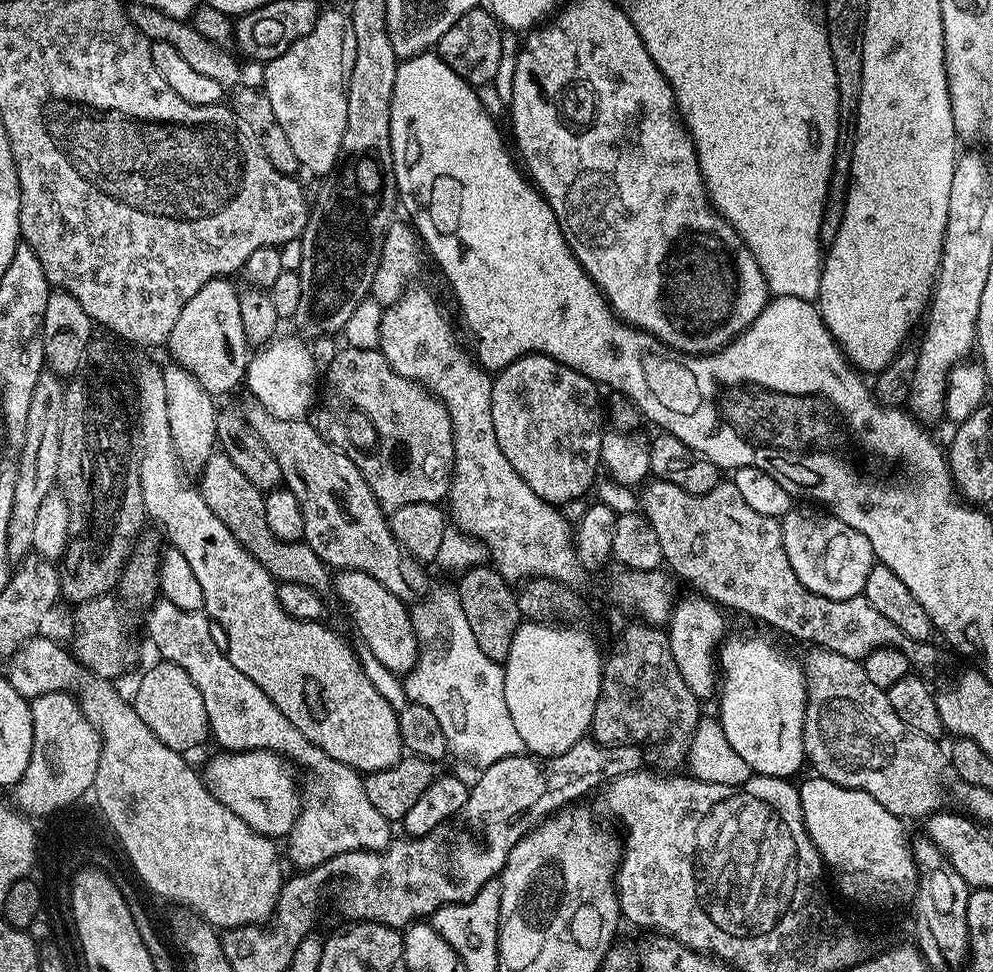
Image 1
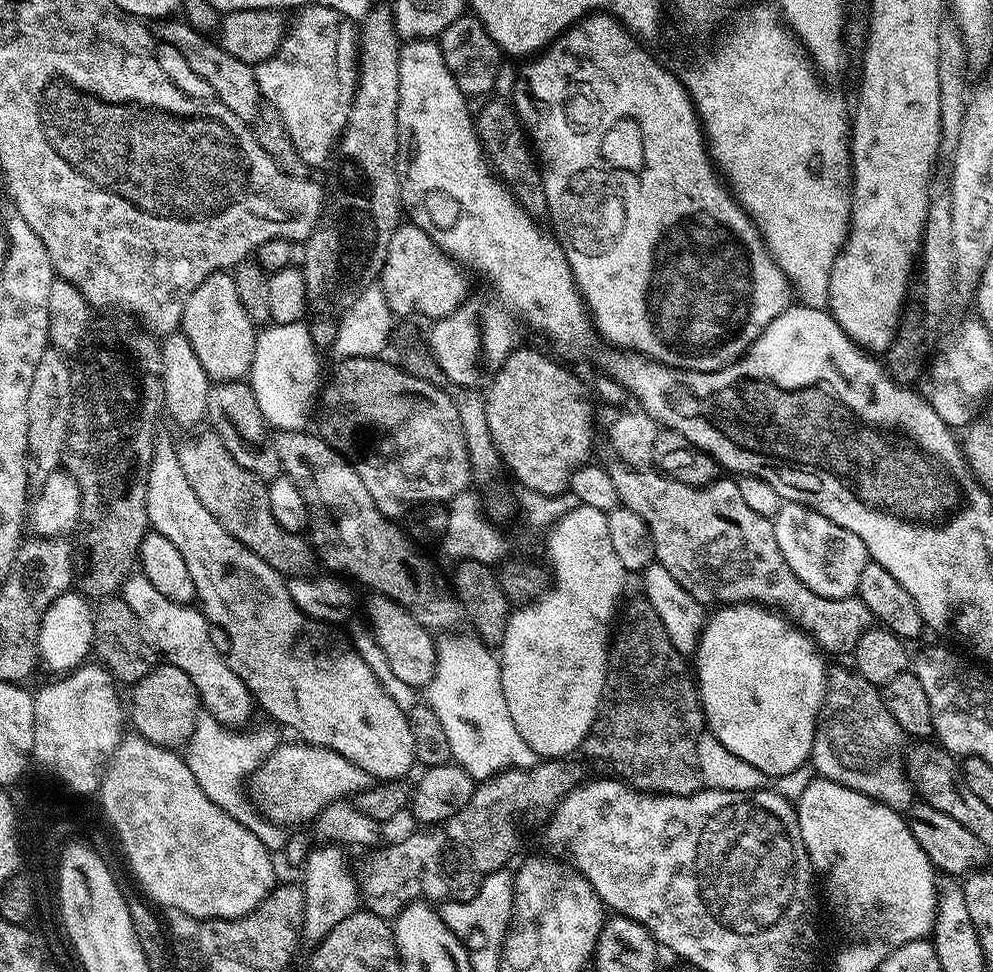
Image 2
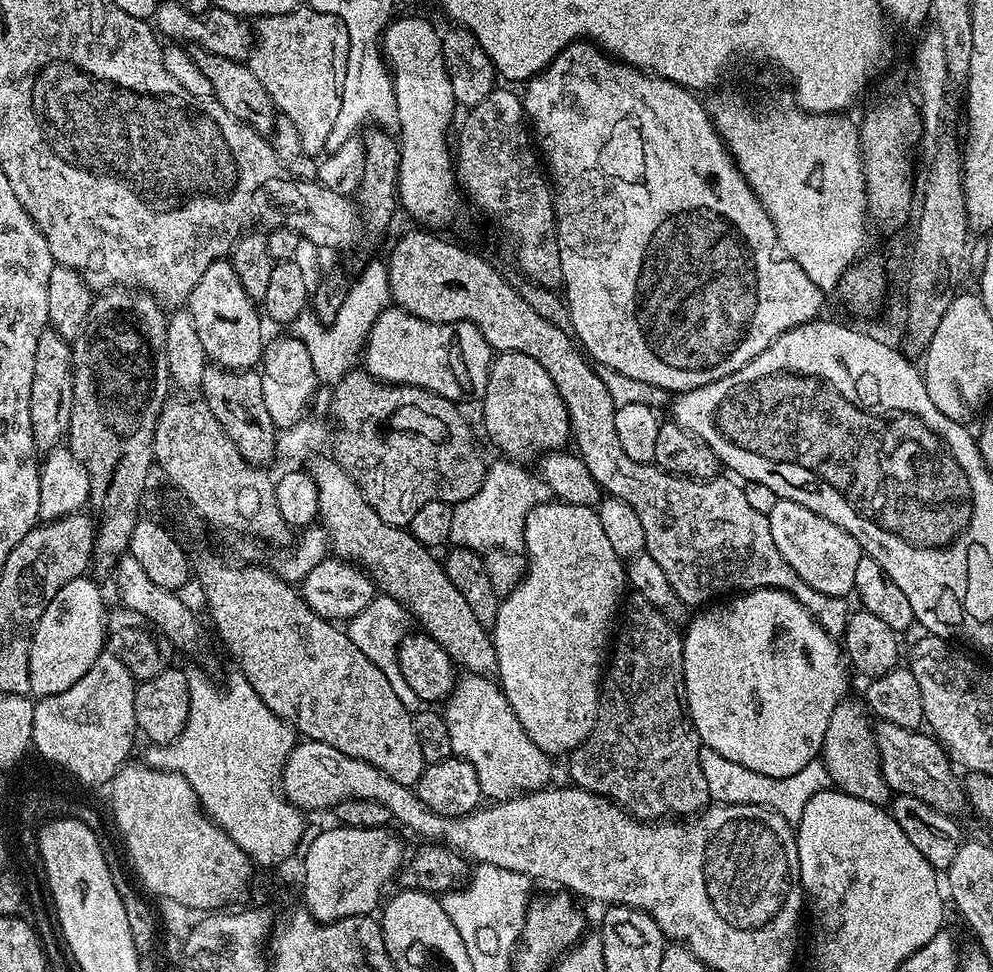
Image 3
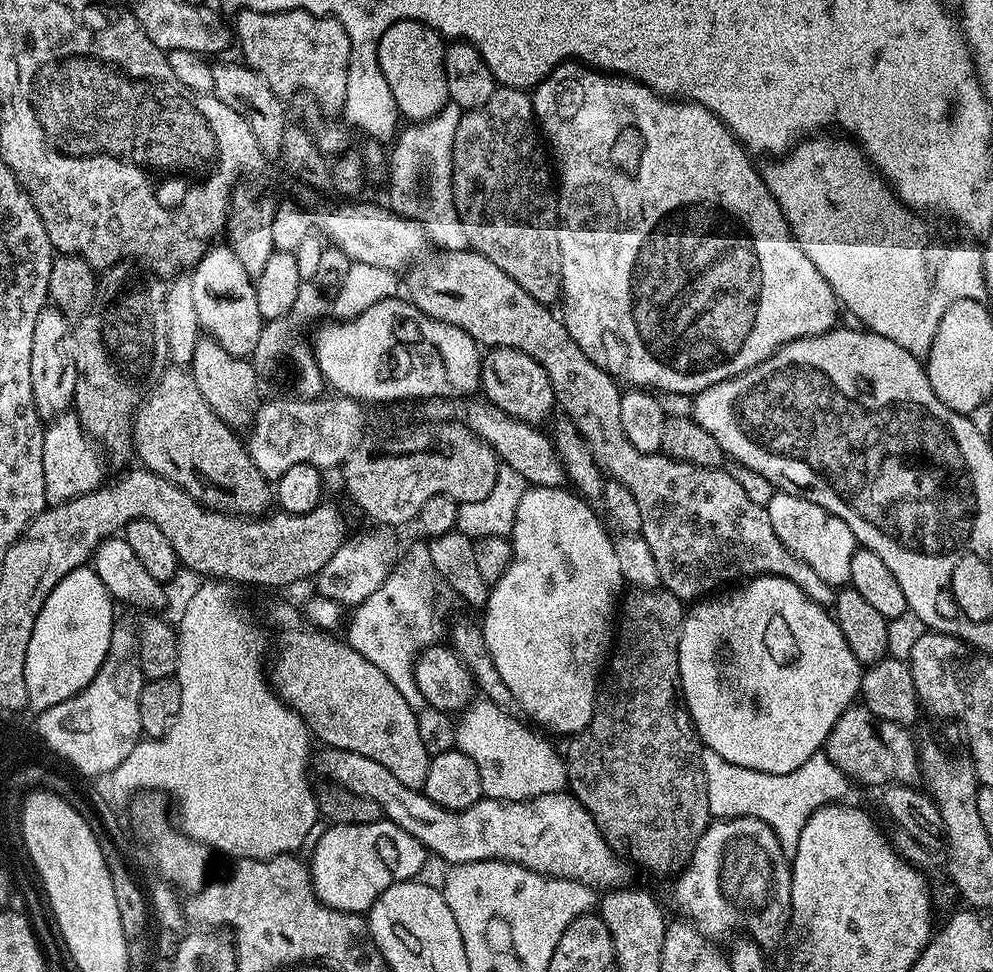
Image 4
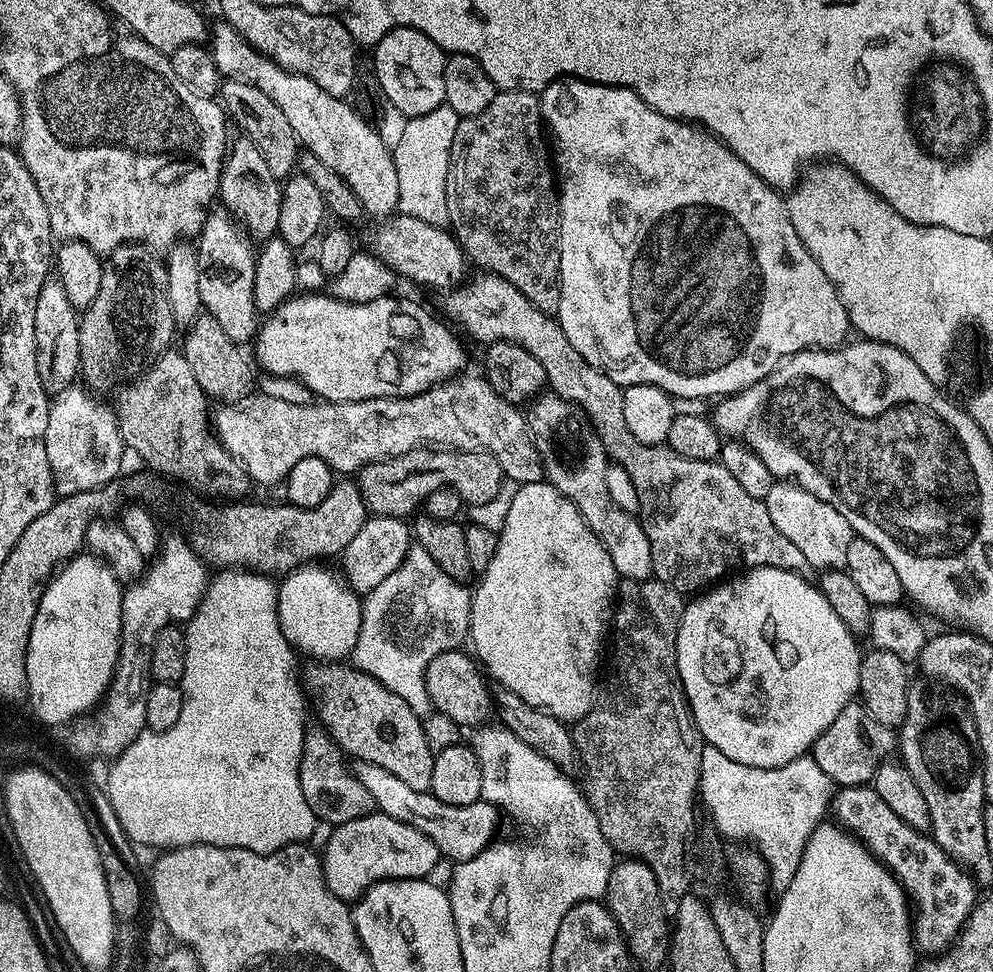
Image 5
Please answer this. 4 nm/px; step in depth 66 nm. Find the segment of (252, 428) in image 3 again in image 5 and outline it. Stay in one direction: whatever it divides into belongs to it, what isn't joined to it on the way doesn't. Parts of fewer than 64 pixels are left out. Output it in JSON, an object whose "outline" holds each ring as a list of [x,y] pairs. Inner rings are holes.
{"outline":[[[197,316],[193,324],[187,325],[185,332],[188,333],[184,336],[182,354],[186,362],[190,362],[194,378],[198,378],[198,386],[202,386],[205,396],[216,402],[239,402],[253,395],[253,361],[244,357],[245,349],[233,342],[230,334],[226,334],[226,330],[222,330],[222,326],[218,326],[218,322],[214,322],[212,316]]]}

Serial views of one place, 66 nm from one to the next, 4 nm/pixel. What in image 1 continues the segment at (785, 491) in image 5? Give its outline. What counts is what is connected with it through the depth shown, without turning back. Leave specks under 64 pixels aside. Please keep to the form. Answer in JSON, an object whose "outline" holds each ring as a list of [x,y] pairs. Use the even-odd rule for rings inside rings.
{"outline":[[[793,507],[780,520],[786,558],[790,558],[790,566],[794,574],[798,574],[798,582],[802,582],[806,590],[831,600],[861,595],[874,563],[872,547],[870,542],[866,542],[866,534],[858,534],[854,526],[846,526],[846,522],[827,511],[811,512],[808,508],[811,507]]]}

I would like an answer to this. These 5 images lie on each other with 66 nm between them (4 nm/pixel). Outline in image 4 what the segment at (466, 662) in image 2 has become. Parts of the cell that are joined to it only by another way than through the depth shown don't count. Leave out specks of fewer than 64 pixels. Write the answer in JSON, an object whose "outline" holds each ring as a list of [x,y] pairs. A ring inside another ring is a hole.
{"outline":[[[476,698],[469,703],[468,707],[463,709],[459,713],[458,719],[455,721],[456,726],[456,742],[455,747],[462,753],[466,754],[470,758],[474,758],[474,762],[478,766],[478,778],[482,778],[482,790],[484,791],[484,796],[490,800],[533,800],[536,796],[541,796],[542,794],[550,794],[551,792],[562,792],[565,791],[568,782],[568,765],[566,763],[565,757],[560,756],[556,753],[556,748],[548,740],[543,740],[542,737],[538,736],[536,733],[531,732],[530,729],[526,728],[520,721],[515,720],[515,715],[512,712],[507,712],[502,710],[489,700],[483,698]]]}

